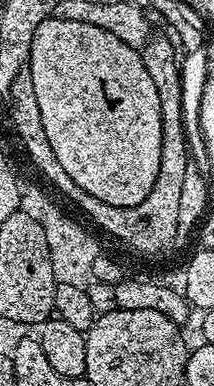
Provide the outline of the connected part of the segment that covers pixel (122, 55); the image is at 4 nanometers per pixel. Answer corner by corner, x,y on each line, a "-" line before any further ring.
63,16
47,17
45,21
39,23
38,29
34,33
34,39
30,47
30,55
27,64
29,82
35,87
36,102
39,103
39,112
42,116
43,131
47,135
47,143
59,159
59,167
67,171
75,183
87,191
87,195
95,195
95,199
107,203
111,207
135,207
151,195
153,179
161,162
161,104
159,103
159,91
155,89
155,83
147,73
143,65
143,59
122,39
117,39
111,35
110,31
105,31
100,27
91,26
89,23
75,22

